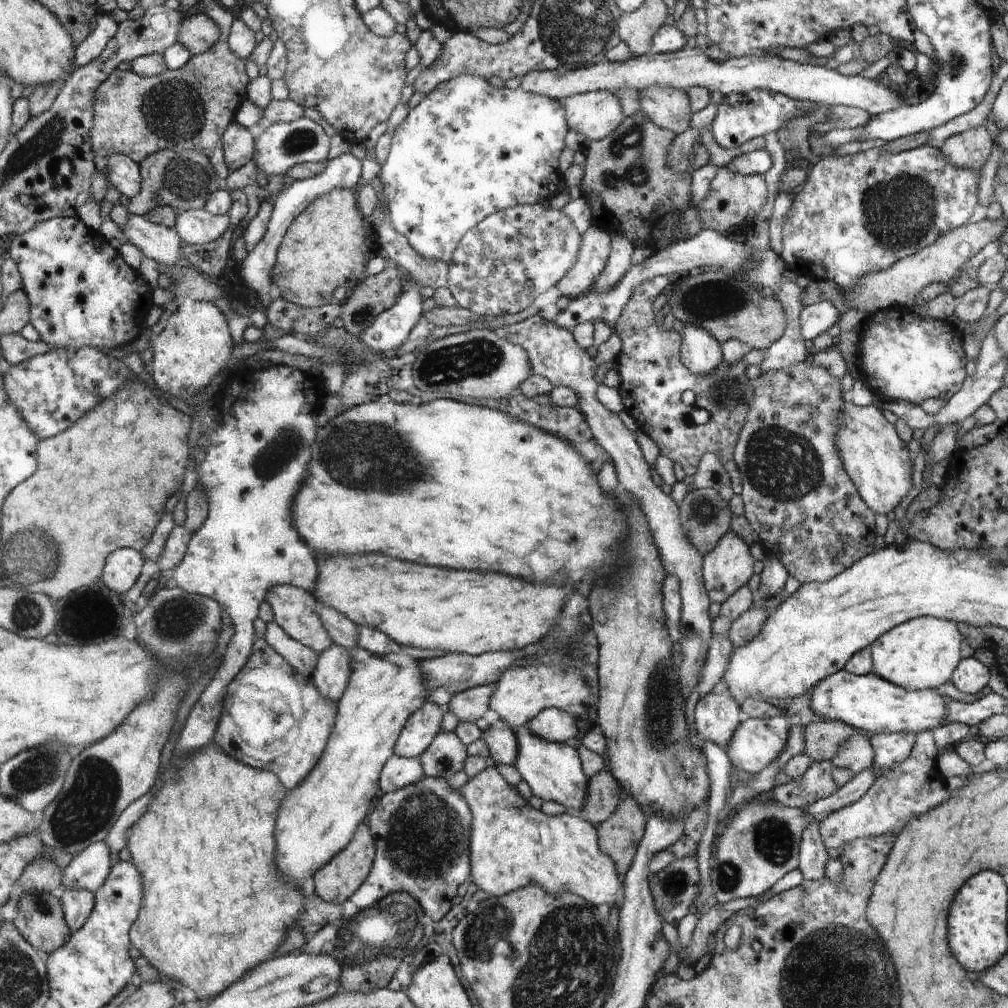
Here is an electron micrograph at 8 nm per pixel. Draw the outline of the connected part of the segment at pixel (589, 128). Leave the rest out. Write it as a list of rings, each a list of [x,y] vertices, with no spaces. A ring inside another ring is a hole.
[[[588,91],[564,98],[561,104],[566,104],[565,117],[570,128],[592,140],[608,136],[625,117],[613,91]]]

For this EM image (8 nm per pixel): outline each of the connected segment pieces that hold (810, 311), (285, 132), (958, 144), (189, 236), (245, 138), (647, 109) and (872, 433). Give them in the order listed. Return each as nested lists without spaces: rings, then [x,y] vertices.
[[[820,301],[804,306],[799,316],[801,337],[804,340],[813,339],[826,333],[828,328],[836,325],[840,315],[831,302]]]
[[[302,115],[291,123],[267,124],[266,130],[257,138],[257,150],[254,164],[258,174],[262,172],[269,180],[272,174],[285,176],[298,163],[322,163],[328,159],[330,137],[317,122]]]
[[[984,125],[949,136],[941,146],[946,160],[958,168],[980,170],[992,154],[994,140]]]
[[[206,209],[184,211],[177,230],[188,245],[203,245],[217,241],[233,224],[233,215],[215,215]]]
[[[235,122],[225,132],[225,155],[231,172],[252,160],[254,150],[254,136],[241,124]]]
[[[650,87],[639,94],[640,110],[646,113],[654,124],[674,134],[688,130],[692,105],[686,91],[672,90],[672,87]]]
[[[845,399],[844,402],[838,432],[841,460],[862,500],[865,500],[874,512],[886,515],[896,508],[896,504],[912,488],[910,452],[904,448],[904,442],[898,438],[894,426],[884,418],[878,407],[861,407]]]

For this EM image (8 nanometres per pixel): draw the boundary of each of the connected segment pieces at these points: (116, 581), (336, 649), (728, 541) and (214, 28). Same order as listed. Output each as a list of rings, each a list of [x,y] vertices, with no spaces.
[[[132,547],[114,551],[107,560],[103,582],[110,589],[126,594],[140,580],[145,557],[138,549]]]
[[[334,643],[319,654],[312,677],[323,697],[339,701],[351,673],[349,660],[349,649]]]
[[[730,529],[714,548],[703,555],[703,581],[711,602],[722,604],[746,586],[752,576],[754,558],[746,541]]]
[[[201,12],[184,22],[180,42],[188,46],[195,56],[210,52],[222,37],[223,32],[217,21],[208,13]]]

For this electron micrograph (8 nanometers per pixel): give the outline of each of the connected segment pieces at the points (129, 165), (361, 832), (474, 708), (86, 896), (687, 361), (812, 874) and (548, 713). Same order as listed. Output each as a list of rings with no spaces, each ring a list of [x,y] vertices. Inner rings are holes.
[[[122,153],[111,156],[108,164],[109,178],[119,192],[133,199],[143,189],[141,163]]]
[[[361,824],[353,836],[352,842],[340,854],[325,864],[320,871],[313,876],[314,894],[327,903],[341,905],[346,902],[369,875],[373,860],[375,859],[375,844],[369,825]]]
[[[496,683],[478,685],[466,689],[464,692],[453,696],[448,704],[448,710],[452,709],[459,722],[475,722],[484,716],[489,708],[490,697],[494,692]]]
[[[66,888],[60,897],[65,906],[65,915],[74,933],[82,930],[97,905],[95,892],[88,889]]]
[[[688,323],[681,332],[680,359],[695,375],[709,373],[723,361],[721,344],[709,330]]]
[[[819,823],[810,824],[802,834],[800,844],[800,867],[803,878],[806,880],[820,880],[825,876],[826,863],[829,861],[829,852],[819,833]]]
[[[548,707],[534,719],[529,720],[529,729],[544,740],[565,743],[579,734],[580,721],[556,707]]]

